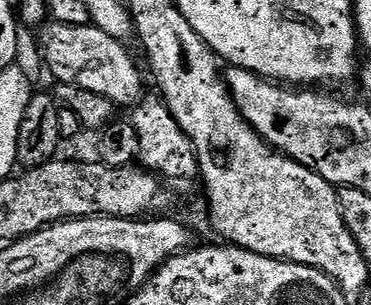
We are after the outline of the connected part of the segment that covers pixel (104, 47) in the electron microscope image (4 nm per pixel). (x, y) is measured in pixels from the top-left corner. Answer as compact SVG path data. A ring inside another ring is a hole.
M50 22L41 33L45 63L58 84L73 83L79 89L91 89L91 93L99 93L115 105L133 105L142 98L141 71L129 56L130 48L115 37L107 37L103 29L92 25L76 27Z

